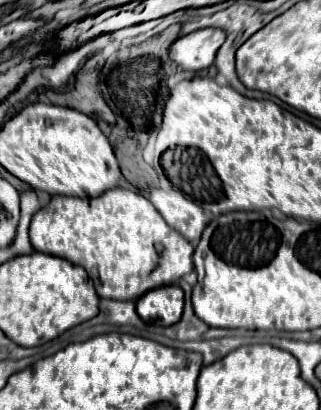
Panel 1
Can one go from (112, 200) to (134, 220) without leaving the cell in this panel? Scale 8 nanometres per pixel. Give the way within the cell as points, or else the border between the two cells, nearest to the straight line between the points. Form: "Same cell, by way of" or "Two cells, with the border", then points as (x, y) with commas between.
Same cell, by way of (130, 213)

